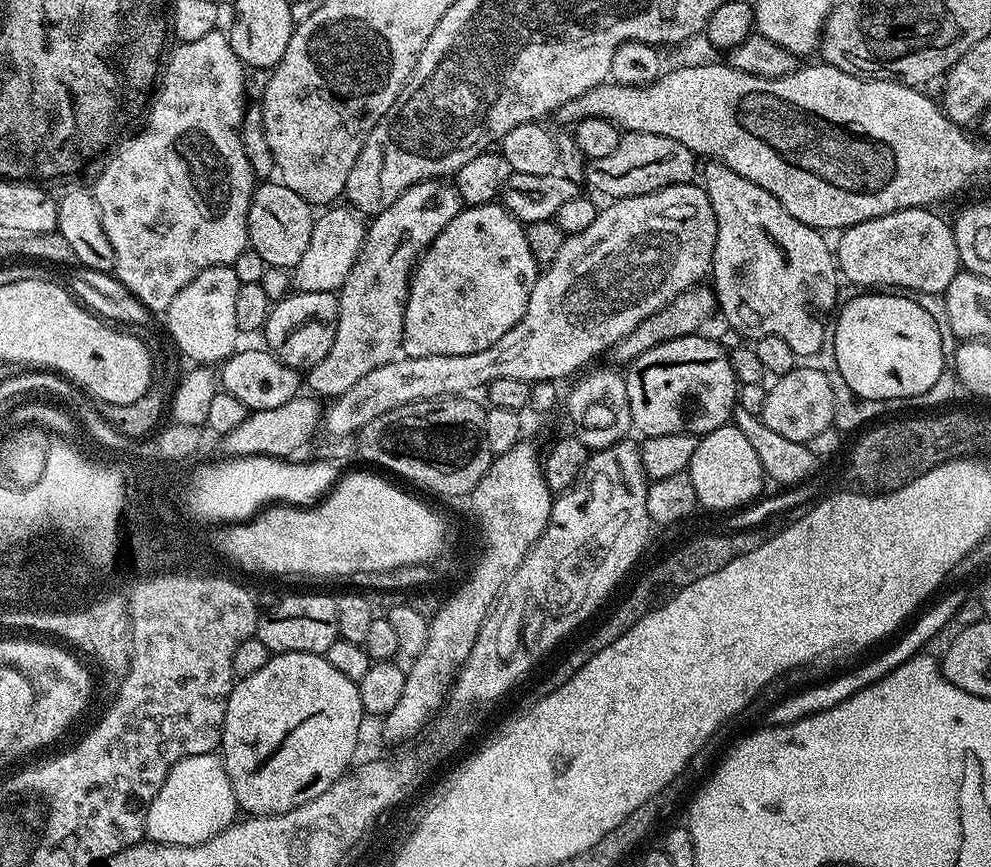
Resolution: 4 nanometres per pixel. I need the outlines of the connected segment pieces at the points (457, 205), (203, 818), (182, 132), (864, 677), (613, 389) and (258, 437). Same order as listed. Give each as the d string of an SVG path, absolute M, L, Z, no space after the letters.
M443 179L423 180L410 186L406 194L402 194L391 206L386 206L386 210L371 217L364 233L364 245L360 247L358 258L338 293L340 313L338 330L334 334L334 346L330 346L330 354L326 354L322 362L318 362L306 372L306 388L313 397L335 398L346 394L346 390L350 390L350 386L354 386L354 382L359 382L365 374L370 374L370 370L378 370L378 366L386 366L401 355L408 283L412 280L412 273L416 271L417 262L432 245L434 238L442 234L444 227L461 210L460 195L451 183Z
M216 754L183 756L170 774L166 774L162 790L158 790L154 802L150 802L144 835L154 844L198 846L229 828L237 816L236 795L230 786L223 759Z
M217 30L195 42L186 42L176 52L176 59L172 61L171 71L168 72L167 87L163 87L155 93L154 99L150 105L150 111L153 113L152 122L149 126L148 136L136 140L136 143L127 143L120 156L116 156L116 164L104 171L102 178L94 182L94 195L98 214L102 218L102 230L106 230L106 238L110 238L110 246L114 246L114 276L124 283L123 291L133 296L142 306L148 308L152 314L167 313L170 302L174 302L174 297L178 295L178 290L182 286L190 286L202 270L210 270L214 266L223 264L231 266L234 258L242 254L242 250L249 248L248 243L248 207L252 201L252 189L256 187L258 178L252 172L250 162L242 150L240 141L240 127L246 107L244 100L244 72L246 65L234 54L230 46L227 35L223 31Z
M956 590L946 595L940 602L936 603L930 610L926 611L894 646L882 653L878 658L860 666L830 682L812 686L802 692L798 692L774 705L766 714L767 727L775 728L778 725L793 724L804 717L813 716L816 712L825 712L842 703L846 698L852 697L858 690L872 685L874 681L881 680L886 674L894 671L904 661L917 655L940 630L959 612L966 602L966 594L962 590Z
M612 367L613 369L595 368L585 371L575 381L577 384L569 392L566 392L566 400L568 396L568 416L572 419L571 431L589 450L616 444L633 431L630 398L626 398L624 372L617 370L615 367Z
M297 394L286 406L277 406L275 410L258 410L249 412L237 426L230 430L230 434L222 437L222 444L229 457L264 455L273 457L288 458L296 452L312 435L316 428L322 424L322 404L321 401L308 394Z

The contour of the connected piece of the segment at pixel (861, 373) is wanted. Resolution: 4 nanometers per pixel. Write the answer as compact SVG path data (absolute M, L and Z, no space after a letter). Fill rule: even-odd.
M872 290L856 295L860 296L846 301L844 309L842 304L835 313L836 329L830 332L846 386L862 400L907 402L911 396L926 394L946 371L946 345L934 318L908 294Z

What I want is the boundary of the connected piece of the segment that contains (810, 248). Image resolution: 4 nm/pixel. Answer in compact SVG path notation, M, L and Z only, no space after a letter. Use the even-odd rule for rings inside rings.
M709 159L705 164L708 165L705 168L703 165L702 168L702 187L710 198L710 206L714 206L714 218L718 222L718 238L710 273L718 312L724 315L725 322L740 338L752 336L753 341L764 336L782 338L782 342L794 350L797 358L815 357L822 346L822 338L826 335L824 320L819 312L831 313L837 307L838 265L833 249L830 244L828 248L824 241L825 233L809 224L798 222L798 218L790 215L782 202L774 198L774 194L750 182L750 178L742 178L742 174L730 170L730 166L722 161Z

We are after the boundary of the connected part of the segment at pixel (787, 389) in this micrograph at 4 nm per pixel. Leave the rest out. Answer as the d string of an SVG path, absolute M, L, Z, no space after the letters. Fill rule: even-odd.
M798 366L790 370L790 374L779 377L773 384L776 385L765 391L764 405L759 415L763 427L802 444L812 440L814 434L822 434L822 430L833 427L832 419L836 409L834 394L830 390L830 378L822 374L819 366Z

